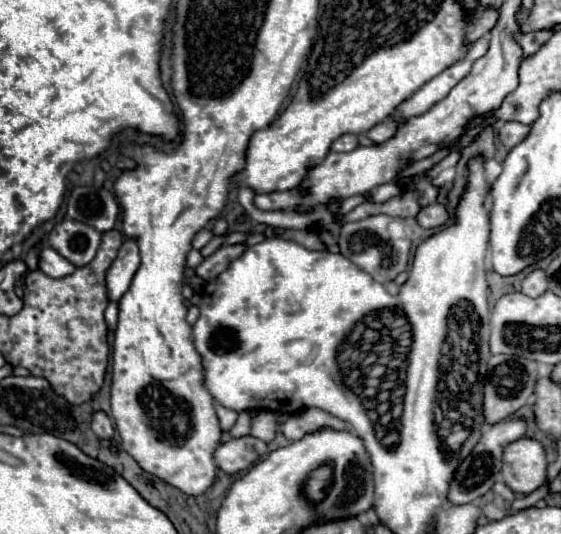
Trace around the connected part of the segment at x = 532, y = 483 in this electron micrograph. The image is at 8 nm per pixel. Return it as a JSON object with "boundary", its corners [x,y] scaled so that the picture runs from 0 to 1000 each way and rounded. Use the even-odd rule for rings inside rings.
{"boundary":[[[929,820],[897,846],[897,903],[922,925],[947,925],[971,903],[971,843],[957,824]]]}

